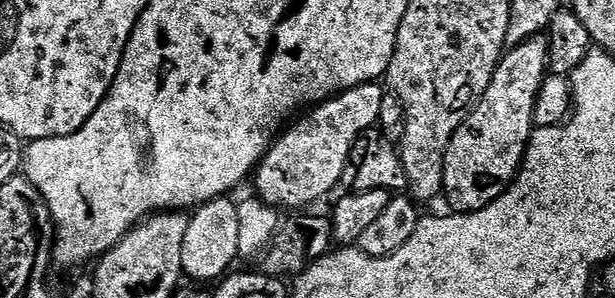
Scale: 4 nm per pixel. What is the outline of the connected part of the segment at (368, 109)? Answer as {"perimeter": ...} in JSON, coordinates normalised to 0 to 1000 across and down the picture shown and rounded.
{"perimeter":[[[611,275],[584,282],[580,295],[551,312],[541,322],[538,336],[512,352],[502,372],[507,376],[502,389],[489,386],[486,393],[489,403],[475,433],[470,426],[460,450],[450,453],[429,534],[416,557],[413,581],[413,607],[416,604],[415,654],[450,705],[460,705],[460,698],[494,705],[499,701],[494,698],[499,685],[507,685],[512,671],[524,668],[532,644],[543,641],[551,624],[553,601],[558,591],[561,601],[563,581],[567,574],[572,497],[582,477],[582,463],[613,426],[621,329],[628,312],[623,292],[616,295],[618,289]]]}

